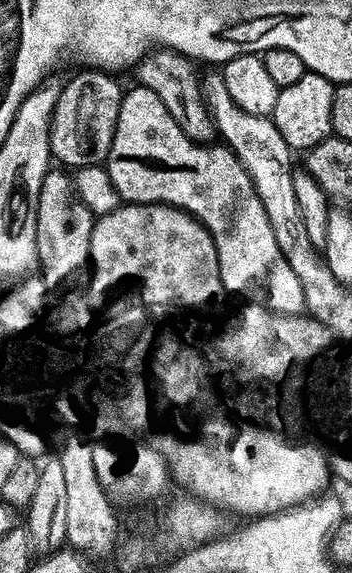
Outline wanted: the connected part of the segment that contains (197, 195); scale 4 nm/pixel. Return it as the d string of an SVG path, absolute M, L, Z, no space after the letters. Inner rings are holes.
M133 86L133 89L129 88L124 93L114 142L107 159L107 169L115 190L125 204L160 204L184 210L212 233L215 237L217 271L221 274L221 286L226 293L234 292L235 295L242 296L245 302L252 302L270 313L278 312L281 316L304 313L305 291L298 269L289 265L290 257L279 246L275 230L271 226L271 218L267 218L267 210L257 196L249 172L240 164L236 165L235 176L229 180L226 149L215 147L196 144L183 134L159 94L153 93L151 89Z

